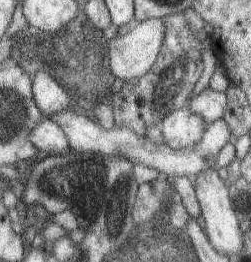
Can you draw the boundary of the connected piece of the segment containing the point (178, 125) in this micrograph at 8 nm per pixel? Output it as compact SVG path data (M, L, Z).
M189 105L169 113L161 123L157 123L163 135L165 145L171 149L183 149L183 147L193 147L195 143L201 141L201 135L209 127L197 113L191 113Z

